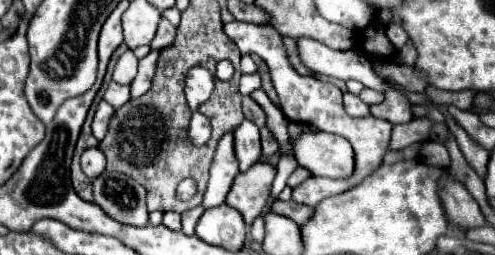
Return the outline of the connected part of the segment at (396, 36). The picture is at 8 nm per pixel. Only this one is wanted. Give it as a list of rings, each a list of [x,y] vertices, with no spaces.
[[[395,23],[387,27],[387,37],[389,37],[389,39],[391,39],[391,43],[395,45],[395,49],[401,49],[401,47],[409,41],[407,33],[403,31],[403,27],[397,27]]]

